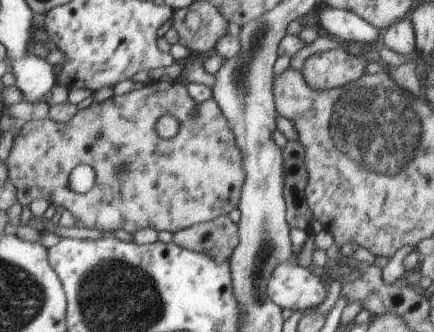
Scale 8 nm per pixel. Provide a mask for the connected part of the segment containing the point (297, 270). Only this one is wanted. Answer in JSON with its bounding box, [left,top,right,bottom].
[266,260,327,312]

